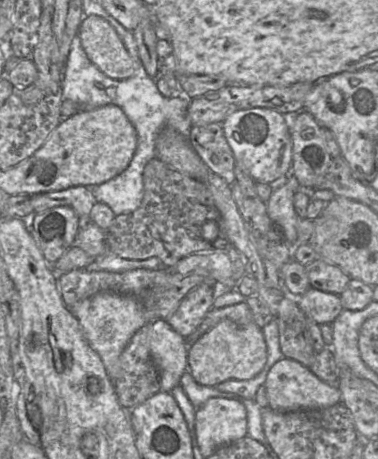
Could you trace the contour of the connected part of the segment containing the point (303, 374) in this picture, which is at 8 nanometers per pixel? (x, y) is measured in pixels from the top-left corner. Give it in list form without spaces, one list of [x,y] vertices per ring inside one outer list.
[[[286,357],[271,367],[264,386],[267,389],[268,407],[274,411],[323,409],[341,403],[341,392],[337,385],[323,382],[308,367]]]

